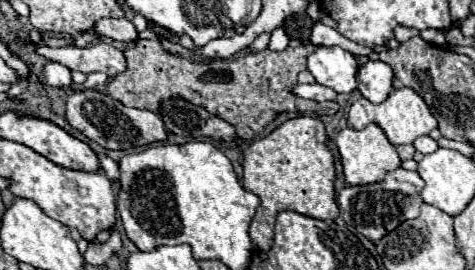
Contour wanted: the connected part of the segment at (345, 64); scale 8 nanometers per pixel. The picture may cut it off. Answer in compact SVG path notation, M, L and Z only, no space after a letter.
M319 47L315 53L307 57L307 69L313 73L315 81L319 85L331 87L337 93L351 93L357 87L357 61L353 59L351 53L347 53L341 47Z

